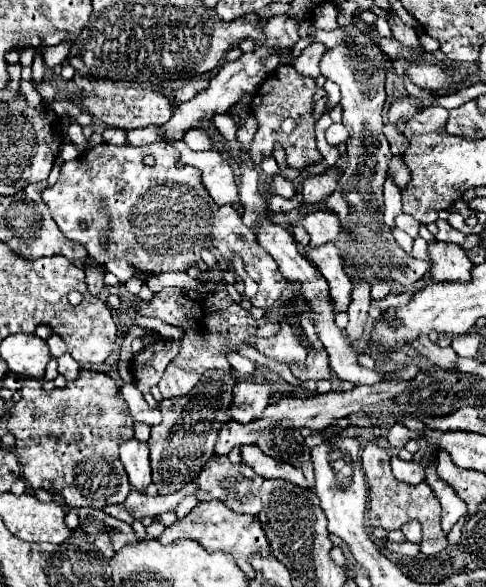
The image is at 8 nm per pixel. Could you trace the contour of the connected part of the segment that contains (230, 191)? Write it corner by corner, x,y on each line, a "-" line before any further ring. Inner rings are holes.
178,143
178,151
186,165
194,165
202,171
202,183
218,205
240,205
234,171
218,151
192,151
184,143

